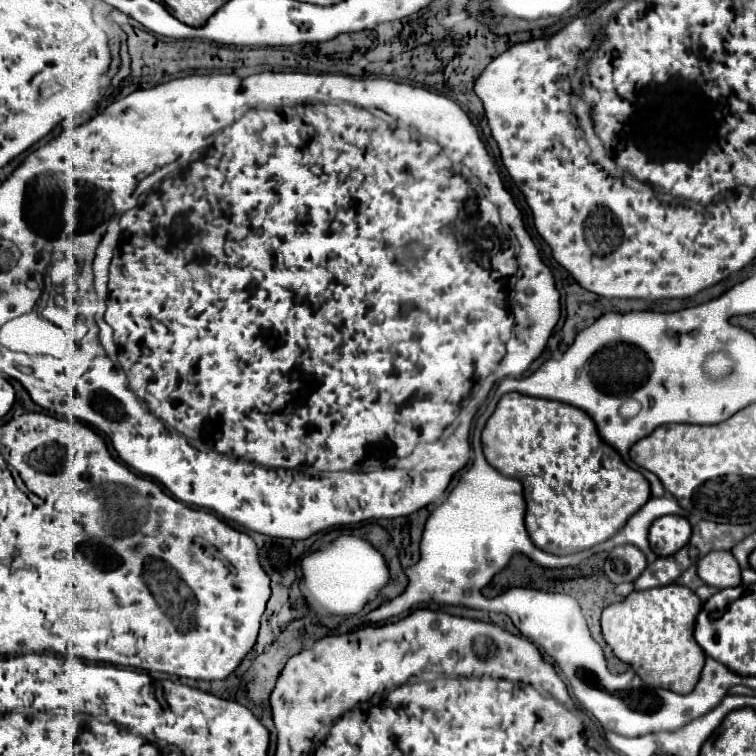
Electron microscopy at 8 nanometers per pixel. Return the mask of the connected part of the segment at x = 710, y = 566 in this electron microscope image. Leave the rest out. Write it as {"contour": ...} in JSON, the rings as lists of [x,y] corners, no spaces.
{"contour":[[[710,552],[698,562],[698,576],[714,588],[740,586],[740,566],[730,552]]]}

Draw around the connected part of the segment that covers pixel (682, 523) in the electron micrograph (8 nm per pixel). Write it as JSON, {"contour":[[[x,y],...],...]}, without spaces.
{"contour":[[[662,516],[652,524],[650,542],[652,552],[658,556],[676,554],[682,546],[688,544],[692,536],[692,524],[684,516]]]}

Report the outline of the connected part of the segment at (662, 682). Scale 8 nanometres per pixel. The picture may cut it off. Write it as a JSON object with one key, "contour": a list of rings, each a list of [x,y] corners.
{"contour":[[[670,584],[638,592],[602,612],[602,634],[618,660],[630,664],[646,686],[690,694],[704,668],[704,650],[694,640],[694,620],[702,610],[700,598],[686,586]]]}

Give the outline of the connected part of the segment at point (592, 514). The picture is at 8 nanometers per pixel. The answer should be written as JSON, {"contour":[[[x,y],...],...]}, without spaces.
{"contour":[[[520,392],[502,396],[482,430],[482,446],[488,464],[524,484],[528,504],[526,530],[532,542],[544,552],[572,554],[610,540],[650,498],[648,480],[638,470],[626,466],[620,454],[600,438],[596,424],[584,410],[564,402],[532,398]]]}

